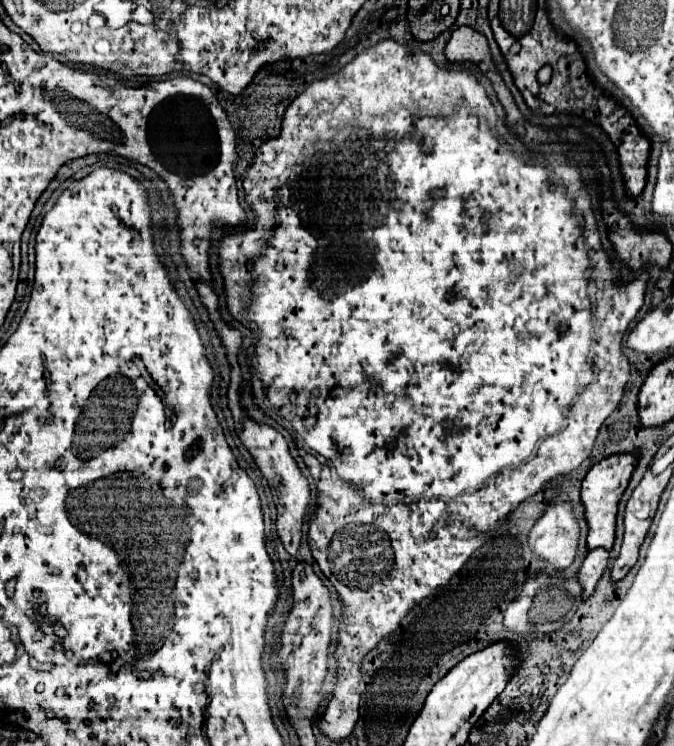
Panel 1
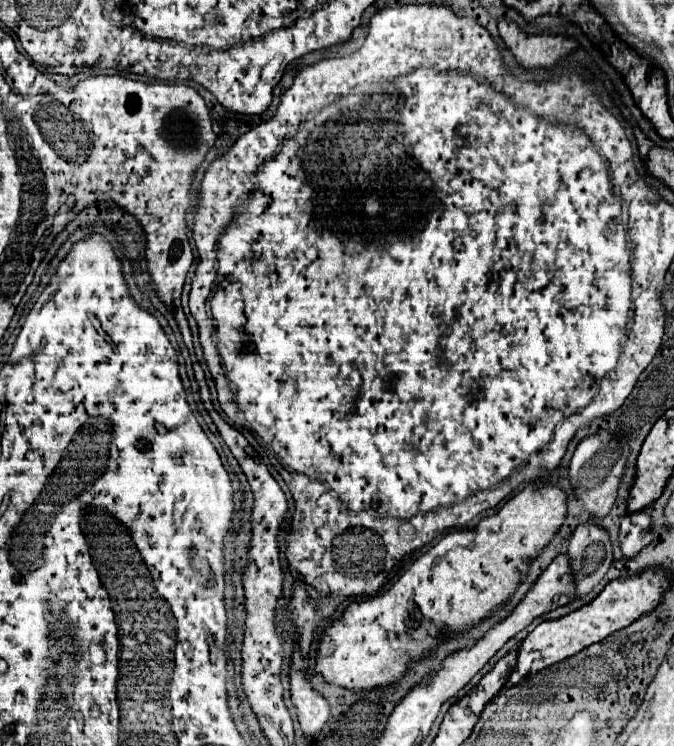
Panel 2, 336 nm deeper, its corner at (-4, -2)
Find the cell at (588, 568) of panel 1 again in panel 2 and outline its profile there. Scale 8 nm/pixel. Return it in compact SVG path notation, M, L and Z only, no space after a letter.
M640 510L634 514L626 514L620 524L620 550L624 558L636 556L646 544L650 544L650 516L648 512Z

